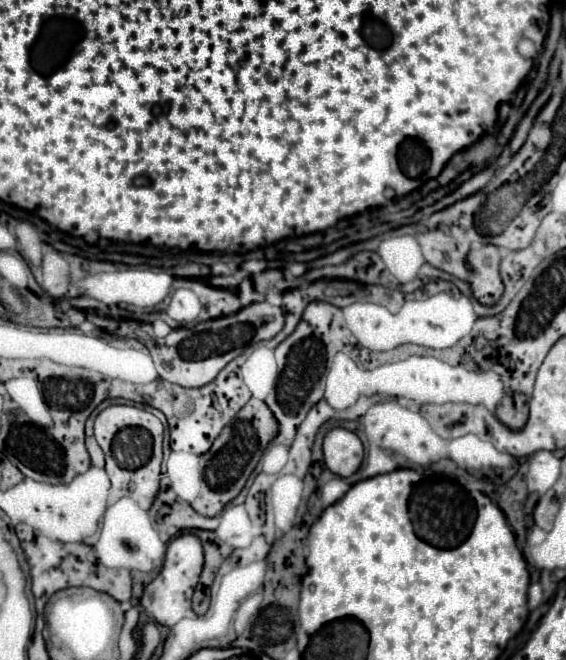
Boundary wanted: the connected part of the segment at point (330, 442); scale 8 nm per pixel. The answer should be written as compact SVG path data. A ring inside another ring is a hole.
M336 427L324 437L324 461L332 473L350 477L358 471L362 459L364 447L356 433Z

